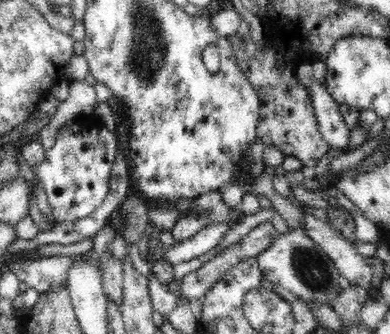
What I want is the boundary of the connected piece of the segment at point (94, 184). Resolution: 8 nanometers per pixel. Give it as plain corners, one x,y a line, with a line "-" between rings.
93,112
86,117
75,118
71,124
59,129
45,160
32,168
35,178
45,189
56,223
77,222
103,205
109,194
117,148
117,133
101,125

